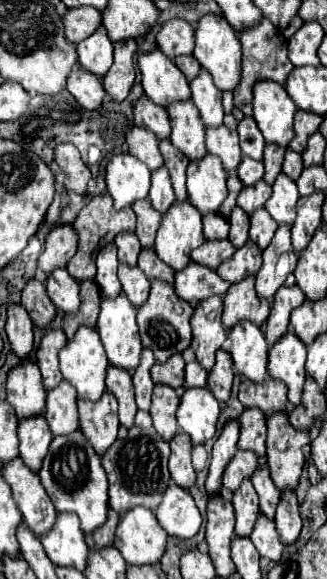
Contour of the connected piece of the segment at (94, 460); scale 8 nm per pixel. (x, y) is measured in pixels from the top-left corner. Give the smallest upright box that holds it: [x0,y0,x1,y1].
[38,430,108,534]

